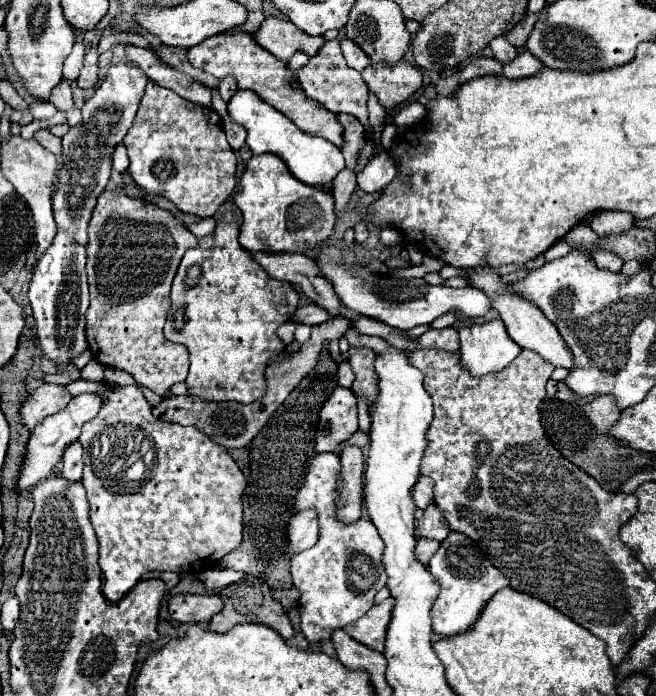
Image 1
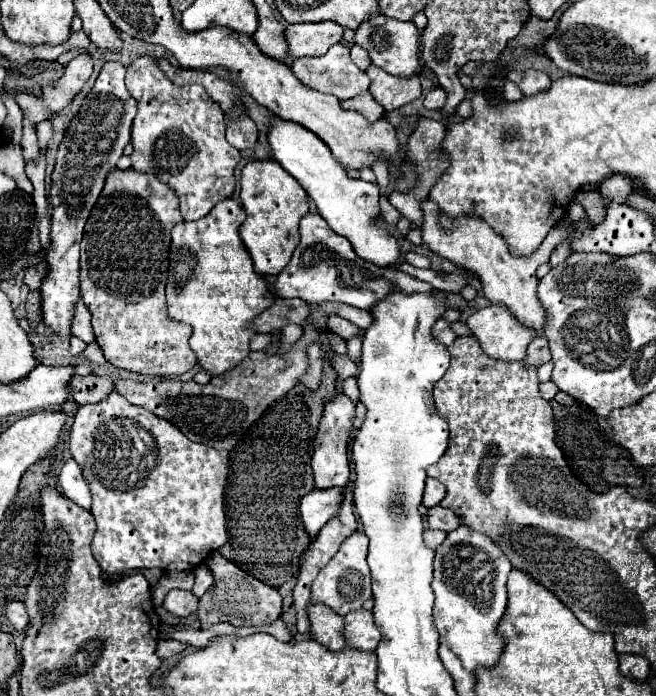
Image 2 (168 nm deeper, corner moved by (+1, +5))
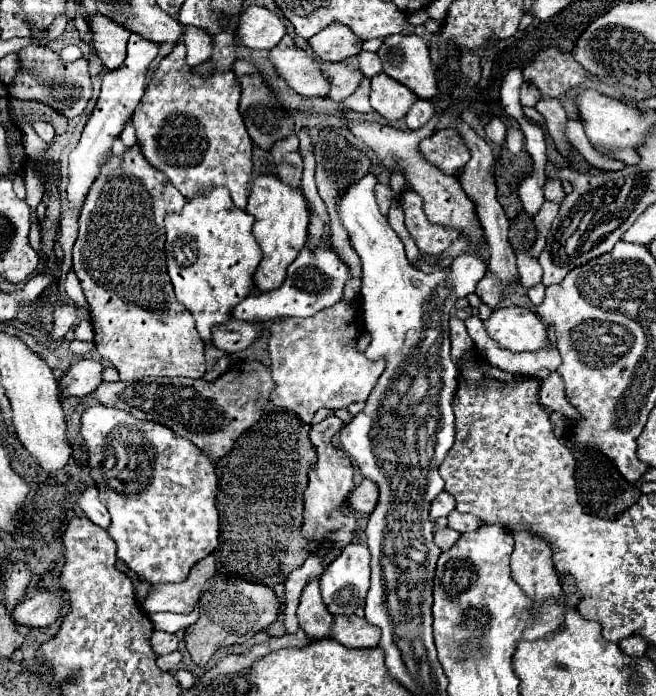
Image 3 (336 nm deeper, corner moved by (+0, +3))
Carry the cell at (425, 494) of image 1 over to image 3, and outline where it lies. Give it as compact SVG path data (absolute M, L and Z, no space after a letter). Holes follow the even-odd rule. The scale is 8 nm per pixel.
M441 492L431 504L431 518L449 516L449 512L453 510L455 510L455 498L449 492Z

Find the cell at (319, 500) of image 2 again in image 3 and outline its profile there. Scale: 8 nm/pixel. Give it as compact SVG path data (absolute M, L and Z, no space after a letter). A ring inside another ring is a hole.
M365 478L353 492L351 492L351 500L347 500L347 508L351 512L363 512L363 514L371 514L375 510L379 502L379 488L377 484L373 484L373 480Z

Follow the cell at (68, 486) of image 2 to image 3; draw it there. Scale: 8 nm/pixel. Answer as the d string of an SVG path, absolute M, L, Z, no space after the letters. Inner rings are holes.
M89 488L89 490L85 490L83 494L79 494L79 506L83 508L83 512L87 514L87 518L93 522L93 524L97 524L97 526L101 526L101 528L109 528L109 524L111 524L111 516L109 516L109 512L107 512L107 508L103 506L103 502L99 500L99 492L97 492L97 488Z

